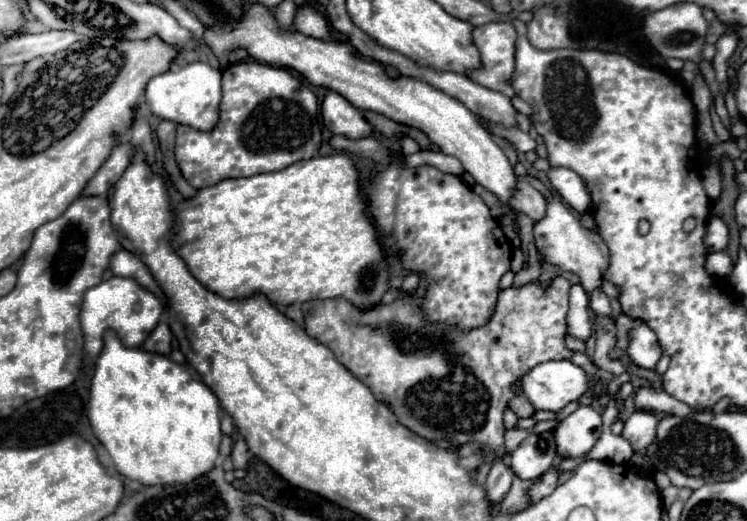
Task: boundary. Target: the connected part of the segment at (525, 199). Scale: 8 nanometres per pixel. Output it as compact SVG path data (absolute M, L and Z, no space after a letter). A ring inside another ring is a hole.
M516 176L516 190L512 198L508 200L510 208L516 212L528 214L532 220L540 220L546 210L546 200L544 196L524 180L524 176Z

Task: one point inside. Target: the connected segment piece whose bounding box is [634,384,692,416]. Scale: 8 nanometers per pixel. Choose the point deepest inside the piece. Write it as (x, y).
(646, 397)

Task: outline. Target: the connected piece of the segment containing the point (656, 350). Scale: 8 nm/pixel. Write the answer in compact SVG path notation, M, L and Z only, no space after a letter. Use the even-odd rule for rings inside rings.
M640 322L630 330L628 356L636 366L648 370L652 370L660 360L660 344L656 334L648 328L648 324Z

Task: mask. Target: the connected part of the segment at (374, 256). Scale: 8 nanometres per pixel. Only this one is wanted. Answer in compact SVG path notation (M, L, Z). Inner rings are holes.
M332 154L332 156L314 156L312 160L300 160L280 172L268 172L268 174L254 174L248 178L228 178L222 180L214 186L202 188L194 198L184 200L176 208L176 216L180 220L180 230L174 234L172 244L176 252L182 256L182 260L188 264L188 270L196 276L198 282L202 282L208 290L224 296L224 298L242 298L250 296L254 292L262 292L272 304L278 306L290 306L296 302L306 302L306 300L316 300L316 298L346 298L354 306L362 310L374 308L382 296L388 292L388 266L386 266L386 252L380 246L378 234L370 218L366 216L366 204L362 200L360 192L360 172L354 166L352 158L348 154Z

